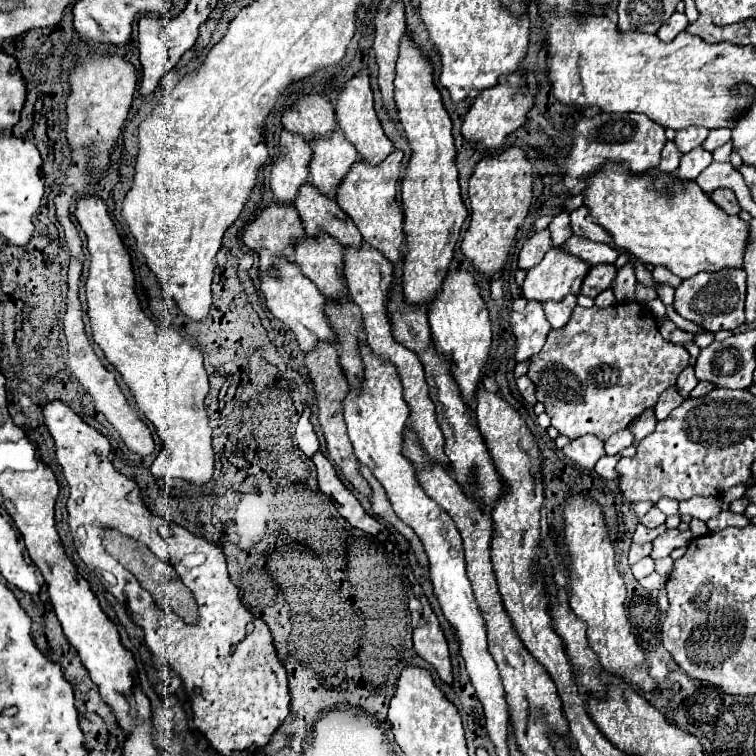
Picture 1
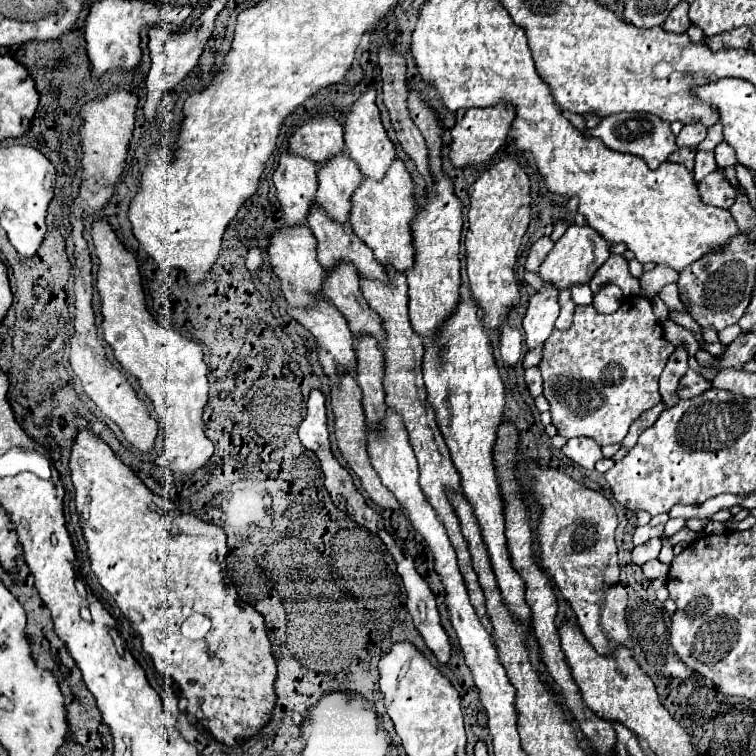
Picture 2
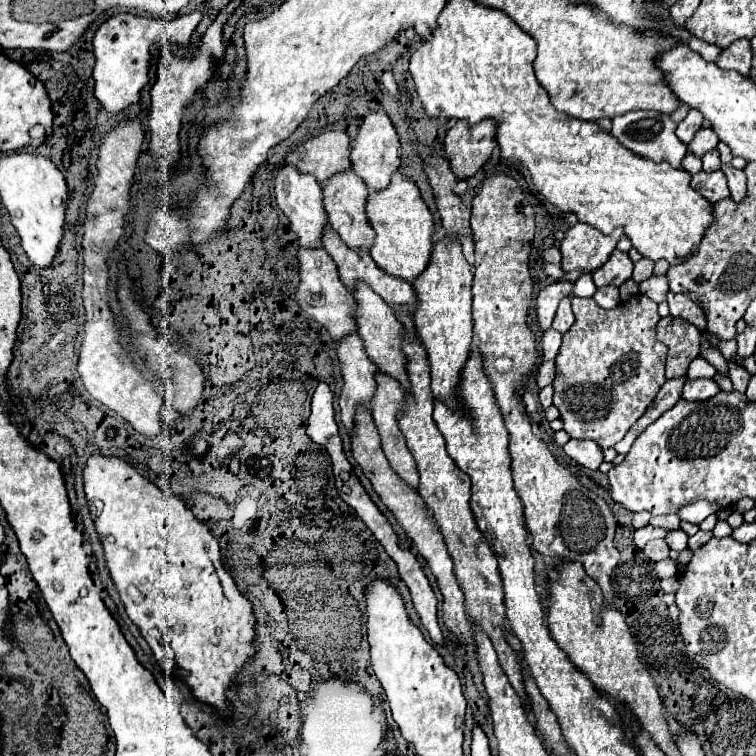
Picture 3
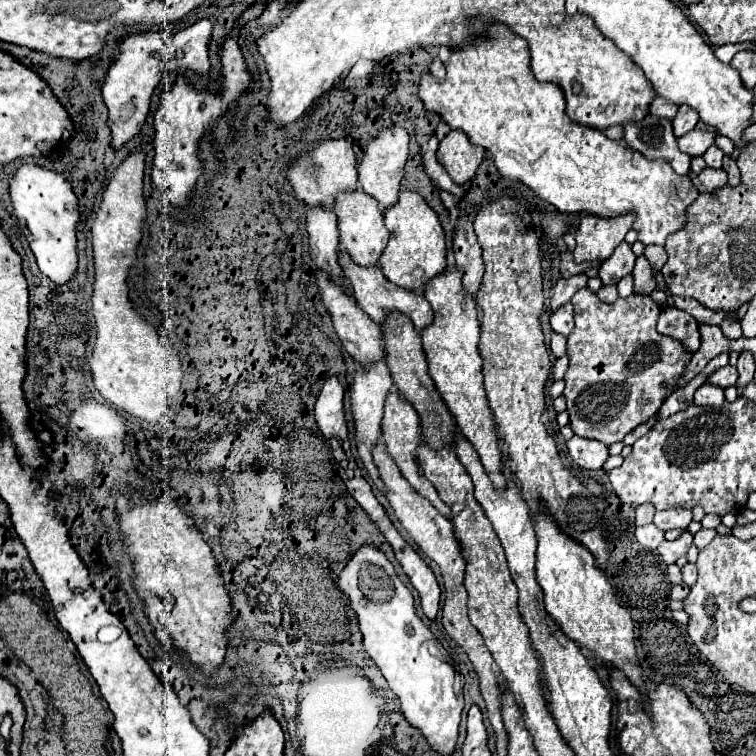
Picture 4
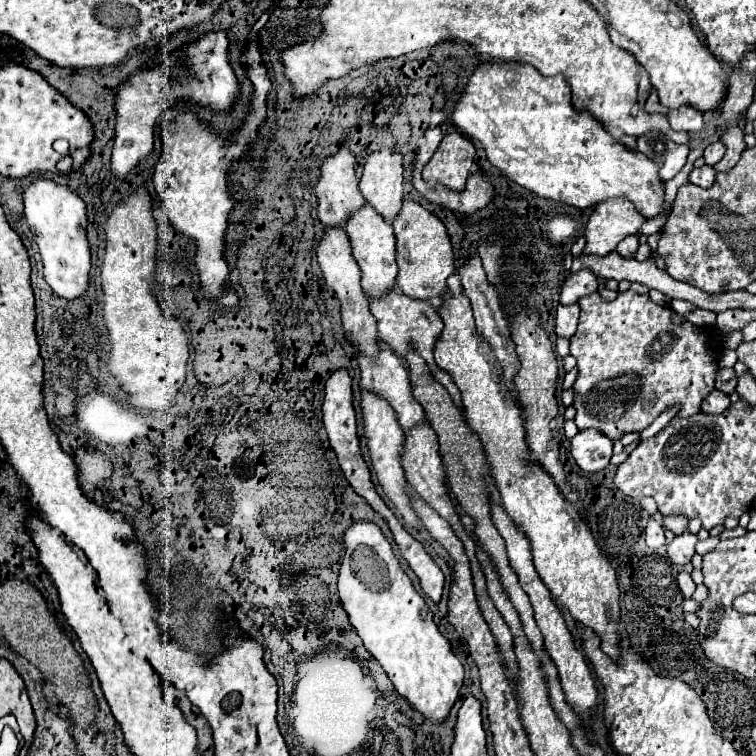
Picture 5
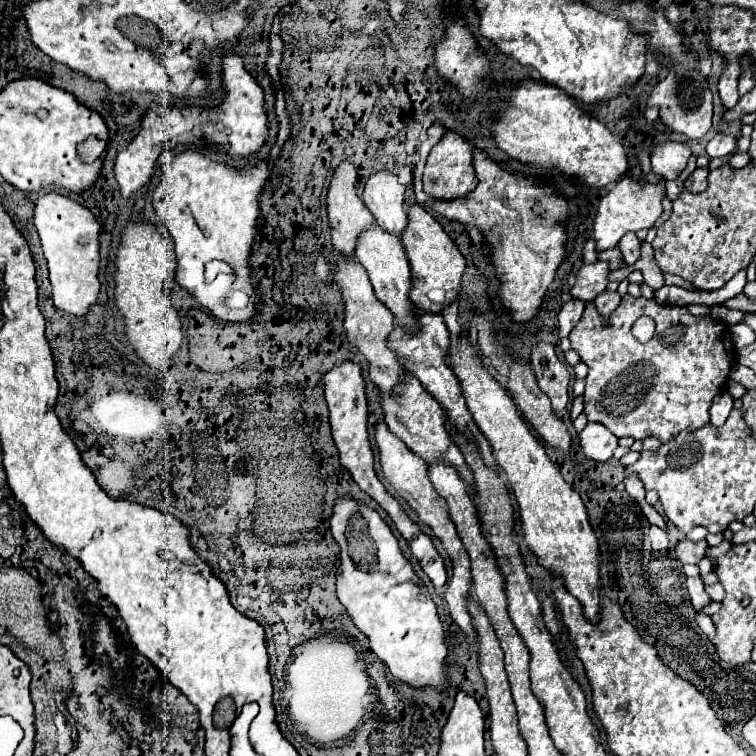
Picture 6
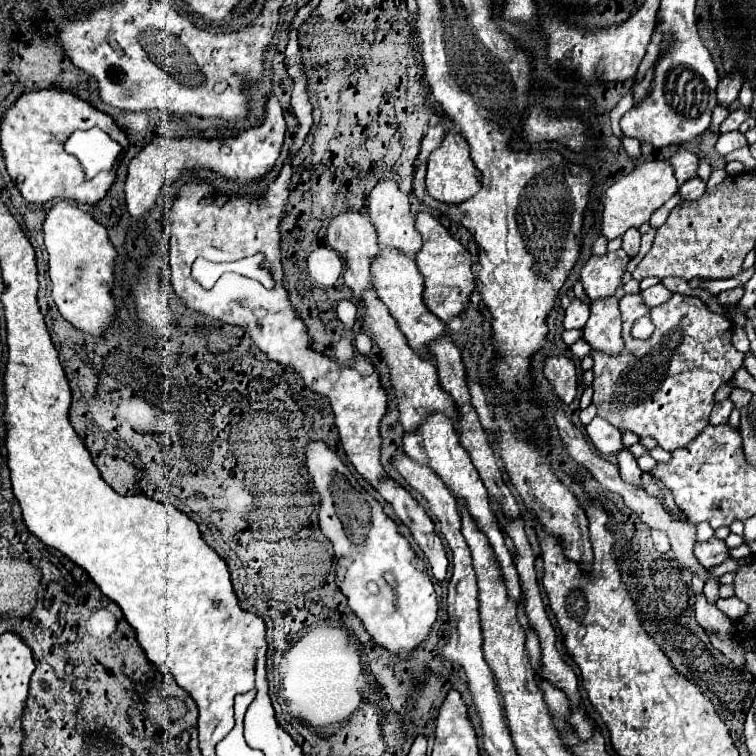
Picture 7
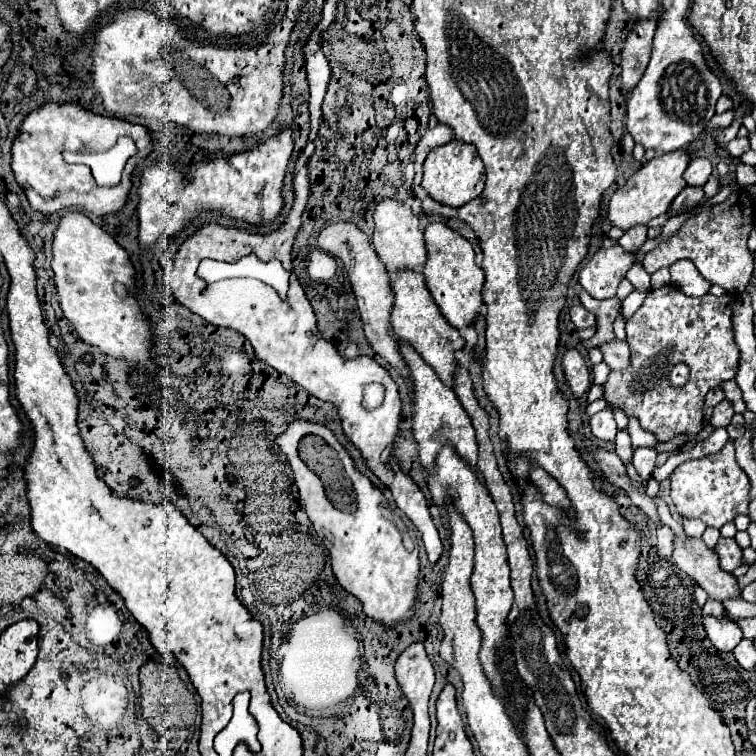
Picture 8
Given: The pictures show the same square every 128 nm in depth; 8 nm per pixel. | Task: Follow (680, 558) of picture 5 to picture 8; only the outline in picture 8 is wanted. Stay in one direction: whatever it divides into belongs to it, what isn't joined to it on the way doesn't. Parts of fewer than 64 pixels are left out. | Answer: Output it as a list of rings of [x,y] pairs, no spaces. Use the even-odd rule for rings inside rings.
[[[720,538],[714,552],[720,556],[720,566],[726,572],[732,572],[742,564],[742,548],[736,544],[734,538]]]

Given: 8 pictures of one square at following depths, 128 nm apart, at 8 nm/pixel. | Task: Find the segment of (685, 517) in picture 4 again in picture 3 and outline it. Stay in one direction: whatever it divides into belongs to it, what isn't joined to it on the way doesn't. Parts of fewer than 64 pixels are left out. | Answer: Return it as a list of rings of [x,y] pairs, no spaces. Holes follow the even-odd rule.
[[[666,514],[666,516],[654,516],[650,520],[652,526],[662,526],[662,528],[668,528],[668,530],[676,530],[680,528],[680,516],[678,514]]]

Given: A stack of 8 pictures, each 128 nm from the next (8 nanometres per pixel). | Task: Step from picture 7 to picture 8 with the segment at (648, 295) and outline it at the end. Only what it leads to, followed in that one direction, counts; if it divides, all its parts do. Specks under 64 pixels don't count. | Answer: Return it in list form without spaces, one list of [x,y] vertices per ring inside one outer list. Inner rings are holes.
[[[634,290],[634,292],[622,302],[622,316],[624,316],[624,320],[628,320],[628,318],[642,306],[646,294],[648,294],[648,292],[636,292],[636,290]]]

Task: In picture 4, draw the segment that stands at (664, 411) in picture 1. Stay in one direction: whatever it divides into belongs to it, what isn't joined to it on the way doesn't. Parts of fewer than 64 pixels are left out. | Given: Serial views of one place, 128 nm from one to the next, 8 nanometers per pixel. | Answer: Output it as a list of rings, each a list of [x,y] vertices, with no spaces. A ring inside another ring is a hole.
[[[664,308],[658,318],[658,332],[672,336],[684,344],[690,352],[696,352],[700,346],[700,332],[696,320],[678,308]]]

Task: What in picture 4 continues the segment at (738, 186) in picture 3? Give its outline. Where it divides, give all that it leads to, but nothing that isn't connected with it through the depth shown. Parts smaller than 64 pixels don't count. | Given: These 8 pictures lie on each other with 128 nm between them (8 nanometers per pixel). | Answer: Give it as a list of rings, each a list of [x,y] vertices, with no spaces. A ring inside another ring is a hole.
[[[724,156],[724,170],[728,174],[728,182],[730,184],[738,184],[740,182],[740,170],[738,170],[736,160],[732,156]]]

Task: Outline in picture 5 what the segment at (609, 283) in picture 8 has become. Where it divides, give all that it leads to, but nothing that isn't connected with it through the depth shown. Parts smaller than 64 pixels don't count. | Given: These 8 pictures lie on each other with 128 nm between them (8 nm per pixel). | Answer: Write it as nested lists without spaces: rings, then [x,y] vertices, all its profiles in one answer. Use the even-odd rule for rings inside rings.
[[[588,268],[576,272],[576,274],[570,274],[562,286],[562,292],[560,292],[560,302],[562,304],[574,304],[578,302],[582,296],[588,296],[588,294],[594,294],[598,292],[598,280],[596,280],[596,274]]]

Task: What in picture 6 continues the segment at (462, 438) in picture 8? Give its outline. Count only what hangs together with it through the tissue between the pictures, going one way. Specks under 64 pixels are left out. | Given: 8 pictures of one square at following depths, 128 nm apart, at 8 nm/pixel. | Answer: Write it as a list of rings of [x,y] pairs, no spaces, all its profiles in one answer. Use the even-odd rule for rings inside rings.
[[[336,256],[336,270],[334,270],[334,282],[342,286],[342,296],[346,302],[346,336],[350,344],[358,346],[358,350],[366,356],[370,362],[370,378],[372,382],[384,392],[390,394],[392,388],[400,382],[400,378],[406,374],[404,362],[398,360],[394,350],[388,348],[388,336],[394,330],[394,316],[392,312],[374,296],[372,284],[368,280],[368,274],[364,266],[360,266],[356,260],[348,260],[342,256]]]

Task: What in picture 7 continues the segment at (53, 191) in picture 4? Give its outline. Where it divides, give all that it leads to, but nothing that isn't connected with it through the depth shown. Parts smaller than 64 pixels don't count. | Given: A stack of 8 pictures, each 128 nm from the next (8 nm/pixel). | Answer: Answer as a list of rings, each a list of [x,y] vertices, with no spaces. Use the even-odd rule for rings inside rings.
[[[58,202],[44,220],[44,246],[48,250],[48,266],[50,266],[50,280],[52,280],[52,298],[60,310],[60,314],[78,330],[102,338],[116,320],[116,300],[112,296],[114,288],[114,260],[116,260],[116,248],[108,240],[108,230],[92,220],[86,212],[80,208]]]

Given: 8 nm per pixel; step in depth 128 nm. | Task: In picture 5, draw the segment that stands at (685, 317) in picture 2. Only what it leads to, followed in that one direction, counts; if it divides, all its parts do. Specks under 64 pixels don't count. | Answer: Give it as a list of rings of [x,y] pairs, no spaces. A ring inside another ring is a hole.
[[[720,368],[718,370],[718,376],[716,376],[716,388],[726,392],[726,394],[732,394],[734,388],[736,388],[736,376],[734,376],[734,368]]]

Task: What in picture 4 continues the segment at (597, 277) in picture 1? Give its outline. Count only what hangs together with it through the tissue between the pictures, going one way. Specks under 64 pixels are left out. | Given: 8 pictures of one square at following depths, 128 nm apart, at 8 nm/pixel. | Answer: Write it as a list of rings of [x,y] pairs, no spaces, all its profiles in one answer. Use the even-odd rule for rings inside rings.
[[[622,242],[620,246],[616,246],[614,254],[608,260],[604,260],[598,270],[603,285],[616,285],[618,280],[628,276],[632,272],[634,260],[636,260],[636,256],[628,242]]]

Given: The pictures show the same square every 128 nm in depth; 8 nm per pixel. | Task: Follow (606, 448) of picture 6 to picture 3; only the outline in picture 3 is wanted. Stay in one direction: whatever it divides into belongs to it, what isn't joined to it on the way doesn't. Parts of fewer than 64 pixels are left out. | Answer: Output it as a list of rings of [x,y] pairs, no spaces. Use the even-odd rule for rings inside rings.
[[[572,438],[562,448],[574,462],[582,464],[588,470],[598,470],[598,466],[604,462],[602,448],[592,440],[576,440],[576,438]]]

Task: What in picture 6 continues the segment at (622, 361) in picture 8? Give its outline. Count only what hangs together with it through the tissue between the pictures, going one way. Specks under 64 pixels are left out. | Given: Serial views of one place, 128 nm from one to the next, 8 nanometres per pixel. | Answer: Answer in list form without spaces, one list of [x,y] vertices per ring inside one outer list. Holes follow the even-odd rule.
[[[610,290],[602,292],[602,294],[596,296],[596,300],[594,300],[594,306],[596,306],[598,314],[604,316],[604,318],[610,318],[612,312],[618,308],[618,304],[620,304],[620,294],[618,294],[618,292],[610,292]]]

